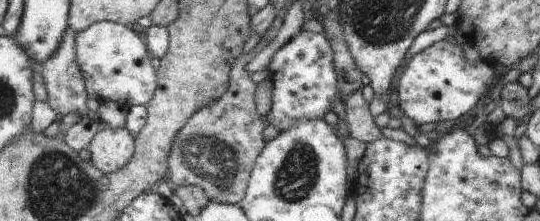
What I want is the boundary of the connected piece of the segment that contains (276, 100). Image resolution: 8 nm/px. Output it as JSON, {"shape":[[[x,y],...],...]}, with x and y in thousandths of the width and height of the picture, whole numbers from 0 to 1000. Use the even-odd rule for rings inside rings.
{"shape":[[[559,140],[524,199],[507,244],[496,299],[506,371],[502,489],[491,516],[498,561],[513,588],[543,579],[557,534],[598,534],[620,452],[633,452],[624,407],[624,330],[617,299],[617,217],[598,149]]]}

